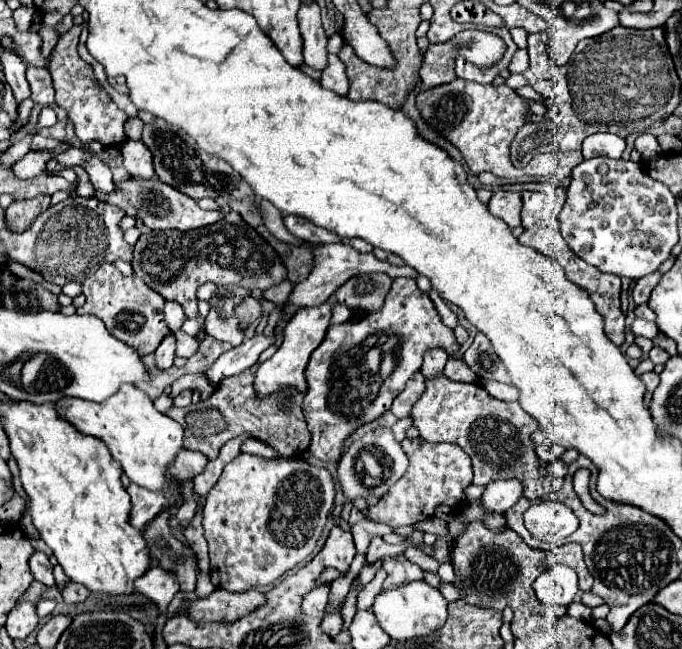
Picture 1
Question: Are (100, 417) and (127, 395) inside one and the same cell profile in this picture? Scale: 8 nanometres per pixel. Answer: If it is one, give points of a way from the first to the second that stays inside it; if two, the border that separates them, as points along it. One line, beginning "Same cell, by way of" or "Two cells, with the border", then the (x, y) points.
Same cell, by way of (120, 412)

